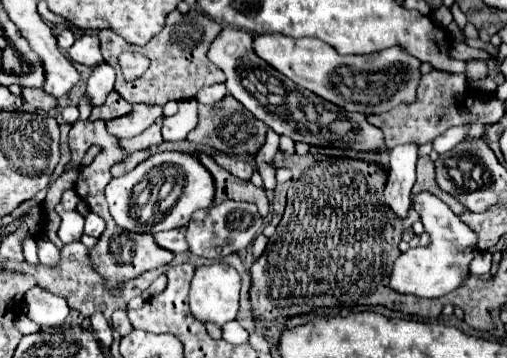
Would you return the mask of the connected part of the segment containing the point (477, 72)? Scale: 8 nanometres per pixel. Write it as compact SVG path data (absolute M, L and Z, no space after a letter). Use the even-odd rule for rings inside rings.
M468 61L468 77L470 79L484 79L486 77L486 65L484 61Z

